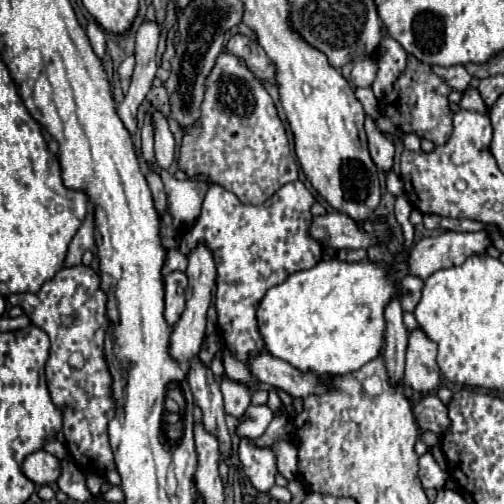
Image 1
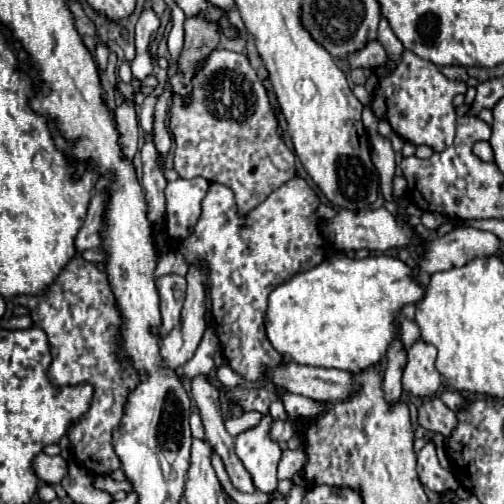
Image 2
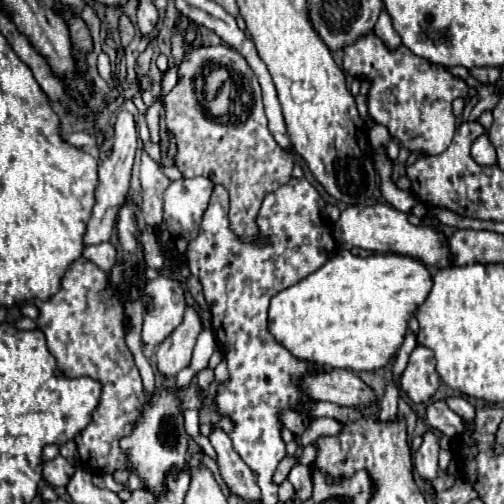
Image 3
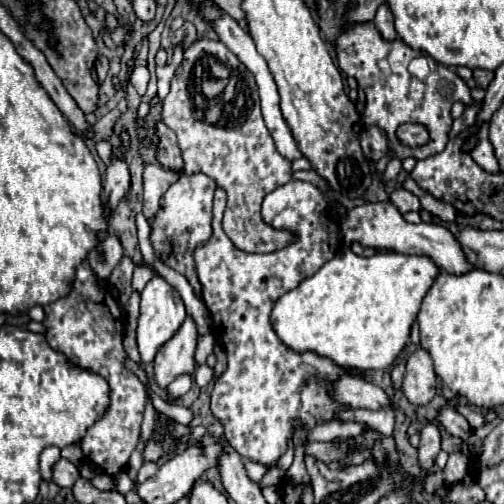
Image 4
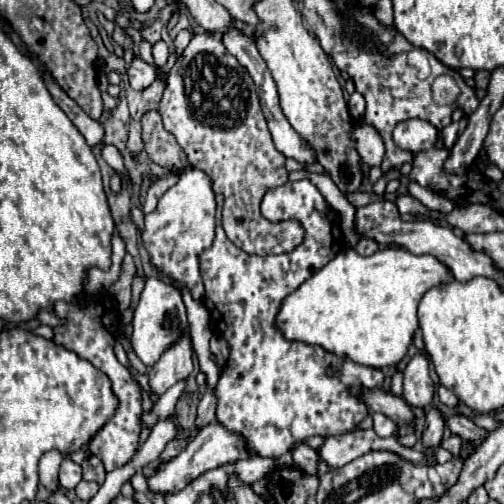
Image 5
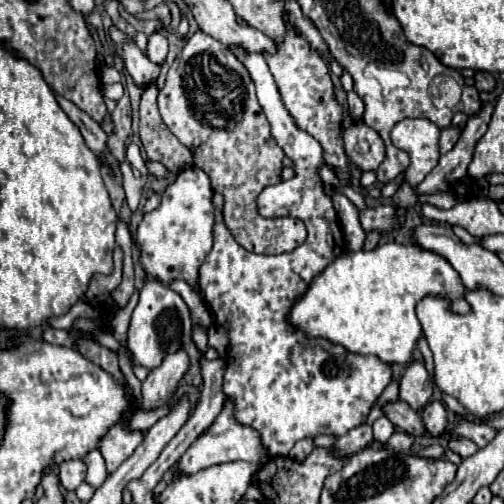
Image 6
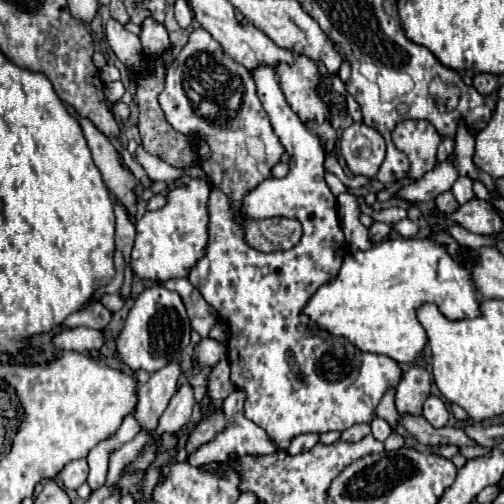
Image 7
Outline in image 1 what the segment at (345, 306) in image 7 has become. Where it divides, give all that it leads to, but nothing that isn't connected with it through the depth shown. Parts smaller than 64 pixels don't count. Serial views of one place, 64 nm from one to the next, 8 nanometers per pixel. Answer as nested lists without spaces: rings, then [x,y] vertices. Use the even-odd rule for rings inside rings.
[[[322,260],[314,268],[294,272],[286,278],[286,282],[270,288],[258,308],[258,324],[272,356],[290,362],[304,372],[310,370],[318,374],[342,376],[360,370],[364,364],[380,356],[386,332],[384,308],[400,294],[400,284],[392,276],[392,268],[388,268],[386,262]]]

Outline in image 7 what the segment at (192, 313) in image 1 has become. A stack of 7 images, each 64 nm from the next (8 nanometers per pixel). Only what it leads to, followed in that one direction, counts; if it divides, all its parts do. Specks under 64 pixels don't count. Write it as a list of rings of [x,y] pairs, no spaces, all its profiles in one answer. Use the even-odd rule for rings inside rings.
[[[172,360],[166,368],[154,372],[146,384],[138,386],[138,406],[134,416],[144,432],[156,430],[158,418],[162,416],[170,398],[178,390],[178,376],[180,376],[180,366],[176,360]]]

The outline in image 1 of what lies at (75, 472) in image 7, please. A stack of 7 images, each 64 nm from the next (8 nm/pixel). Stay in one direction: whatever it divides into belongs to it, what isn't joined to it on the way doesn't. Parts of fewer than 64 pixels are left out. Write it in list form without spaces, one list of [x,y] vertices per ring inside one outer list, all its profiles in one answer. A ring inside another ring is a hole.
[[[38,450],[24,460],[24,474],[38,486],[56,482],[60,476],[60,460],[44,450]]]

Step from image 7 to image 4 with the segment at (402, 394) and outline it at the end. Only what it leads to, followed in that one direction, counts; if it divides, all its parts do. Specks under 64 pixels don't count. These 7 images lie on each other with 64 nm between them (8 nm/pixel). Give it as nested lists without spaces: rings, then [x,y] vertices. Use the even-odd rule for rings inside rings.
[[[424,348],[414,350],[406,364],[406,376],[402,384],[404,396],[412,404],[424,406],[434,398],[436,386],[438,386],[438,380],[434,374],[434,364],[430,354]]]

